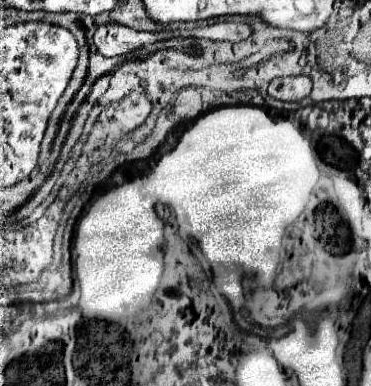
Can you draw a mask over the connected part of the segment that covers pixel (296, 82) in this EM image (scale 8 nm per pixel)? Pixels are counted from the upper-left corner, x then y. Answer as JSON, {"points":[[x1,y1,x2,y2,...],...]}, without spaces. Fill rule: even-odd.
{"points":[[307,75,279,77,269,85,269,95,281,101,301,101,311,93,311,79]]}

